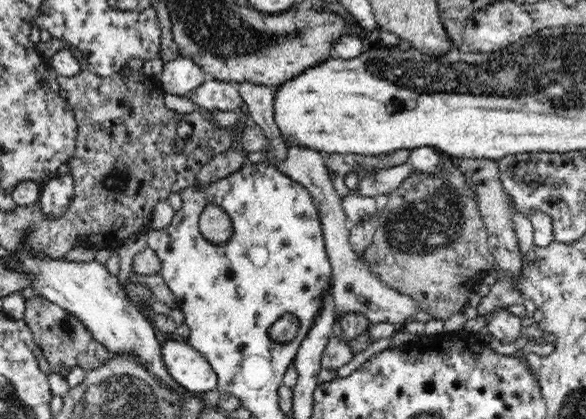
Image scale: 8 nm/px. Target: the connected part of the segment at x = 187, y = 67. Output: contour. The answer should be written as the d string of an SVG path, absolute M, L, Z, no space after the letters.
M180 56L165 64L156 81L166 94L186 97L203 85L207 78L208 75L196 62Z

